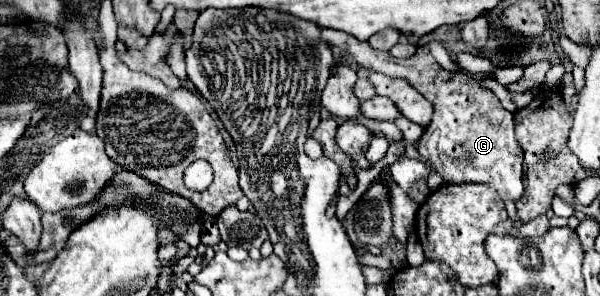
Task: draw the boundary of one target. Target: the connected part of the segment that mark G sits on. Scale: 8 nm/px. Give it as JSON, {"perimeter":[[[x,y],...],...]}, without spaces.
{"perimeter":[[[321,28],[321,36],[327,44],[349,52],[363,68],[409,80],[413,88],[417,88],[423,96],[427,96],[427,100],[435,104],[433,120],[421,136],[417,150],[447,182],[483,182],[495,188],[501,198],[505,198],[505,194],[509,194],[513,200],[521,196],[523,152],[515,138],[515,118],[501,106],[499,98],[491,90],[481,88],[477,80],[465,72],[443,70],[427,46],[417,48],[417,54],[407,60],[399,60],[389,52],[375,50],[367,42],[355,40],[355,36],[347,32]]]}

